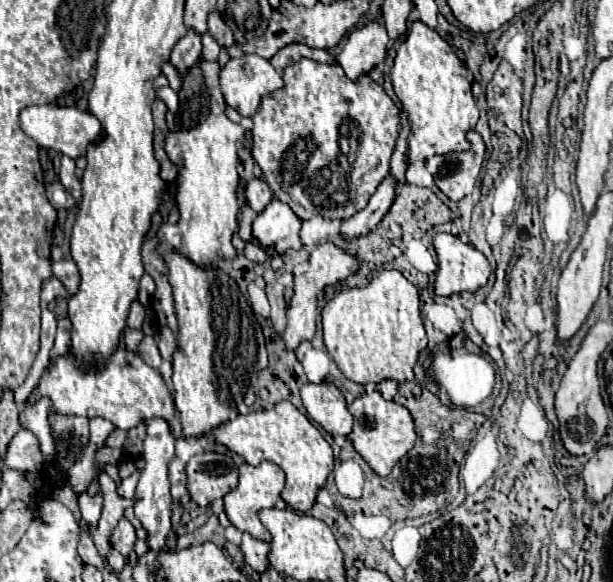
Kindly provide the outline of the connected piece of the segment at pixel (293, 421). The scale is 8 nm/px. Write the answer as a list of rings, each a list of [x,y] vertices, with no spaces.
[[[280,401],[272,409],[250,411],[246,415],[236,415],[234,419],[218,425],[204,437],[214,437],[216,443],[224,445],[232,453],[242,455],[250,465],[260,461],[272,461],[286,473],[286,487],[282,499],[294,511],[308,511],[314,505],[314,495],[324,487],[326,477],[334,467],[332,447],[320,435],[320,431],[302,415],[290,401]]]

